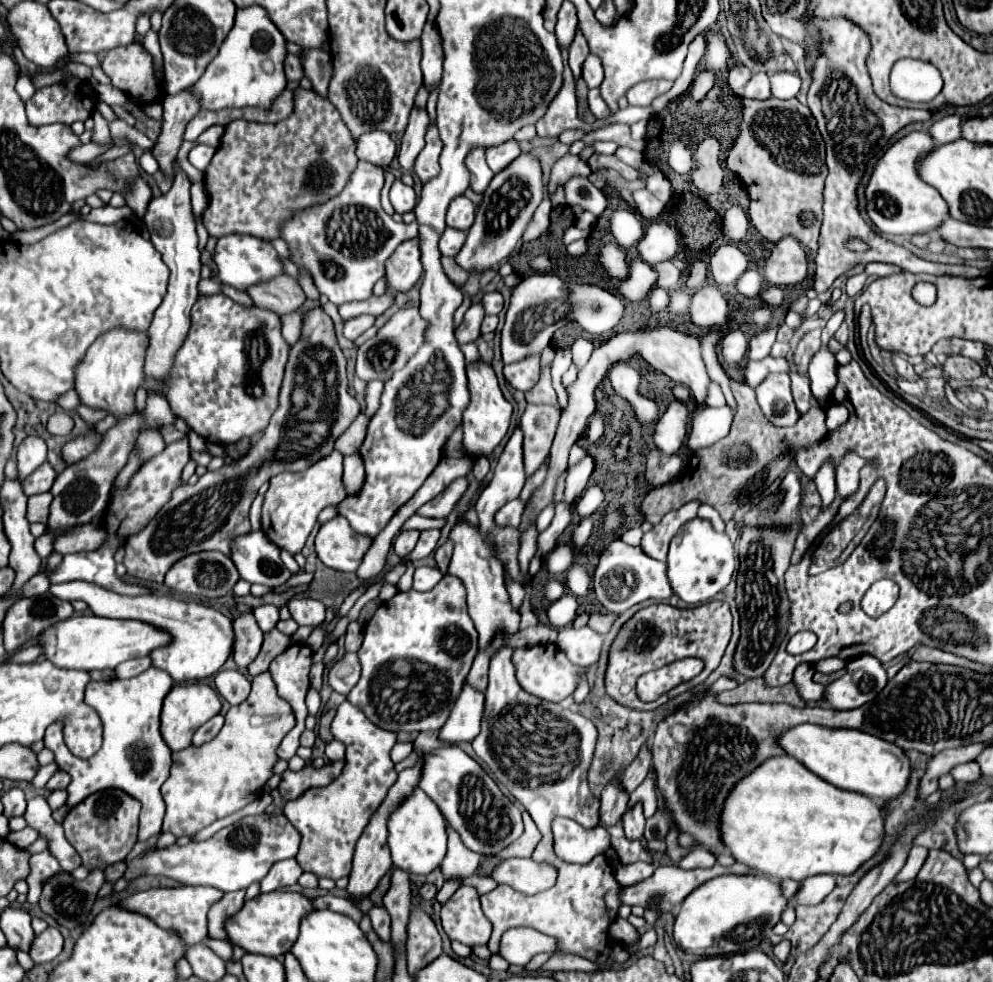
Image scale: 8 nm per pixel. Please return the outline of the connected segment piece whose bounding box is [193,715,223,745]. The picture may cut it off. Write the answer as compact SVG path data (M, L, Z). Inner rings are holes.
M215 715L213 719L209 719L207 723L203 723L197 731L195 731L195 737L193 737L193 745L203 745L207 743L211 737L215 737L223 727L223 715Z

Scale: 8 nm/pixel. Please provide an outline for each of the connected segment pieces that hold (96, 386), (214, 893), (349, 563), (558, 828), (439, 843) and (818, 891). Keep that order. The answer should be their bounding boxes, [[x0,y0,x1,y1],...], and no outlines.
[[75,327,147,419],[121,885,223,945],[315,515,371,571],[553,819,611,863],[389,787,447,875],[787,875,831,909]]

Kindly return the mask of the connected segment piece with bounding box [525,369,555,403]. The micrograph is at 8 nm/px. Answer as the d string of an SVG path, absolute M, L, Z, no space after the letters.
M545 369L545 375L541 375L539 383L525 393L527 403L553 403L555 401L555 389L551 387L549 369Z

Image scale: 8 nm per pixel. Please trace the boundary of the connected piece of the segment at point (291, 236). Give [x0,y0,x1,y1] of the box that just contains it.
[281,161,405,305]

